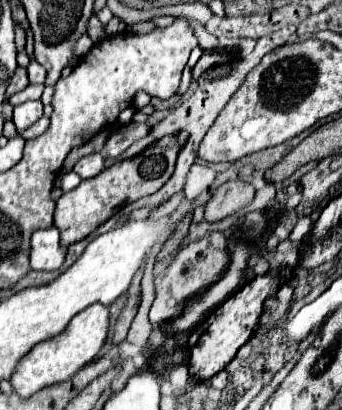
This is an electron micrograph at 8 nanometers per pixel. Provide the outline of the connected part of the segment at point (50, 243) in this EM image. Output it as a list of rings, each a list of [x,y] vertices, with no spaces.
[[[37,230],[31,238],[31,268],[41,272],[59,270],[65,262],[65,248],[59,244],[59,230]]]

